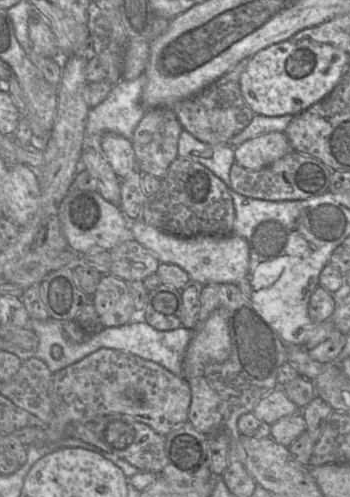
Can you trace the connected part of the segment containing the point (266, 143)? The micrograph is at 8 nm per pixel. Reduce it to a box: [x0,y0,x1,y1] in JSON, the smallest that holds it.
[234,132,292,171]

